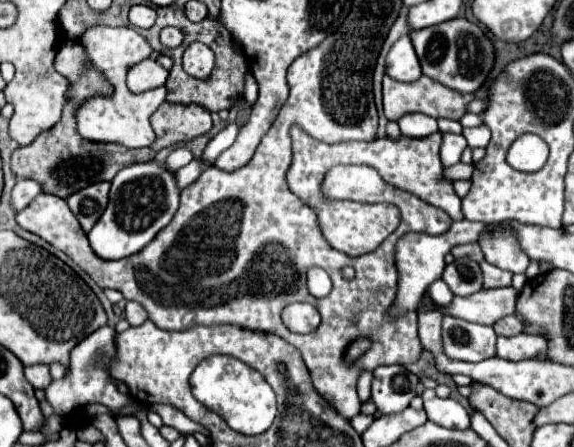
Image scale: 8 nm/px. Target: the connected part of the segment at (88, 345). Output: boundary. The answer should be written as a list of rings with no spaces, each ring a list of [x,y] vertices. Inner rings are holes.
[[[103,326],[95,334],[89,334],[87,338],[83,338],[71,350],[71,358],[69,358],[71,368],[69,368],[69,372],[61,380],[53,380],[51,386],[44,390],[44,392],[47,392],[47,400],[51,402],[51,406],[57,414],[71,416],[75,410],[87,406],[89,402],[99,402],[99,404],[107,406],[117,416],[125,406],[131,404],[131,398],[127,394],[121,394],[115,388],[115,384],[111,384],[111,378],[107,374],[107,364],[115,356],[113,336],[115,336],[115,330],[109,328],[109,326]]]

